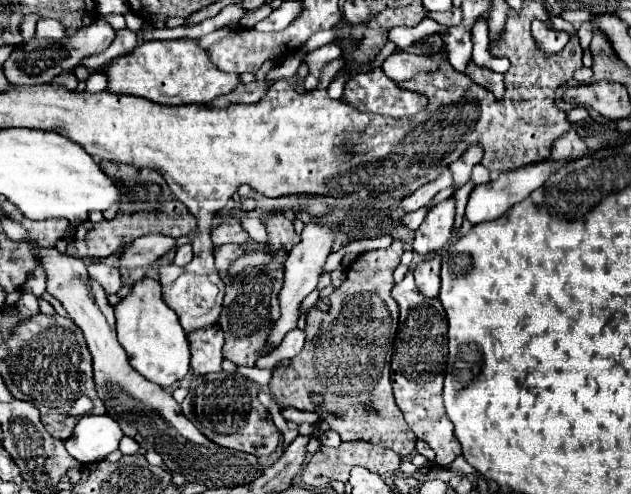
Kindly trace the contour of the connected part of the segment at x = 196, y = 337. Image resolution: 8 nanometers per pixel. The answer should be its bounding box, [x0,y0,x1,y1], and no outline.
[189,324,223,376]

